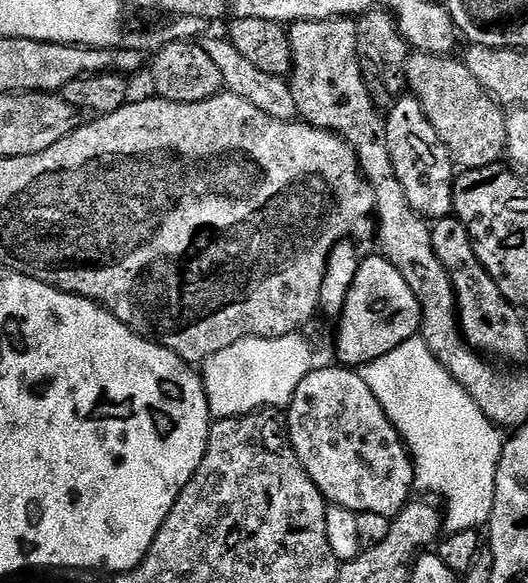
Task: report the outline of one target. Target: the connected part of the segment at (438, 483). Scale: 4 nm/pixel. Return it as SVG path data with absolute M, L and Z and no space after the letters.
M420 337L408 339L403 345L391 349L391 353L365 364L363 374L367 385L371 385L371 393L375 393L378 405L385 410L400 433L402 443L409 449L416 490L430 496L438 495L433 497L443 504L444 530L452 533L484 528L495 505L495 473L503 446L503 435L497 424L486 417L479 405L475 405L472 397L454 381L451 373L433 356Z

